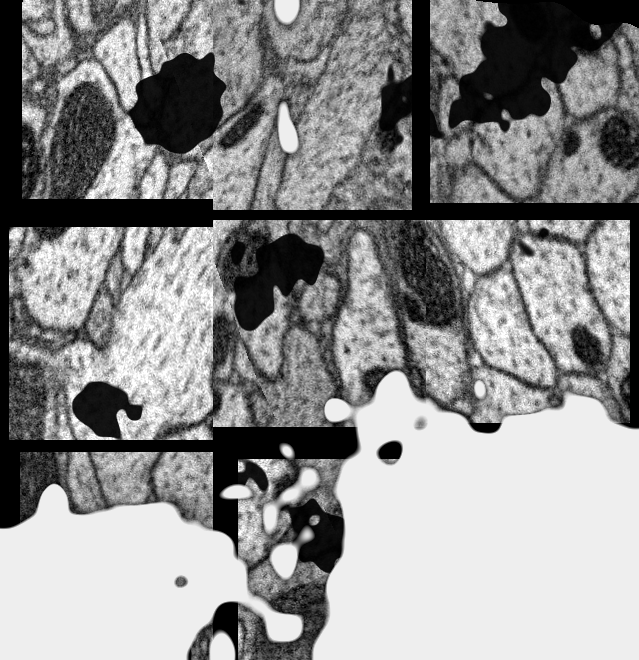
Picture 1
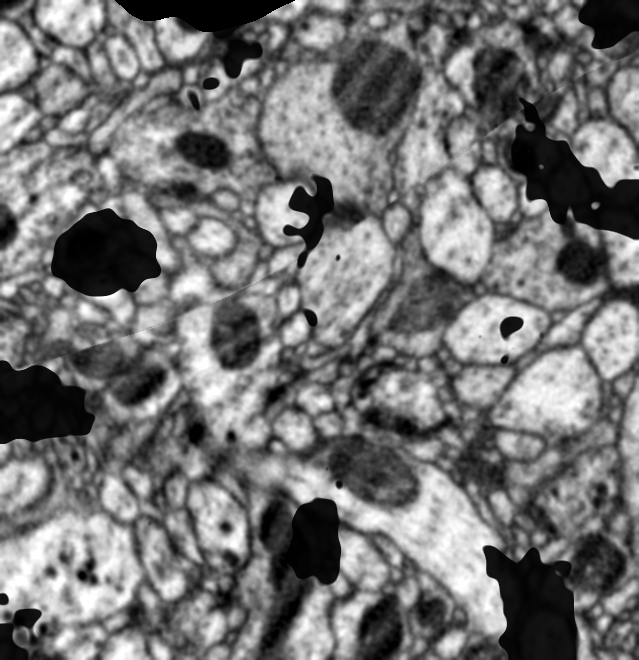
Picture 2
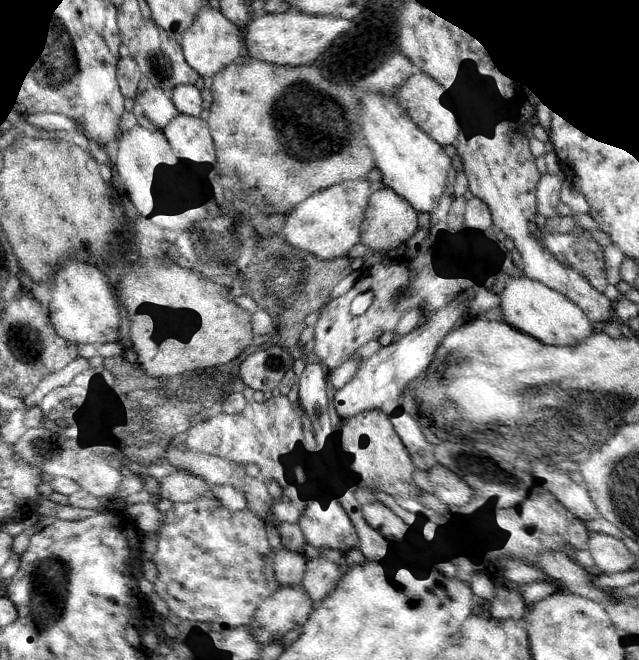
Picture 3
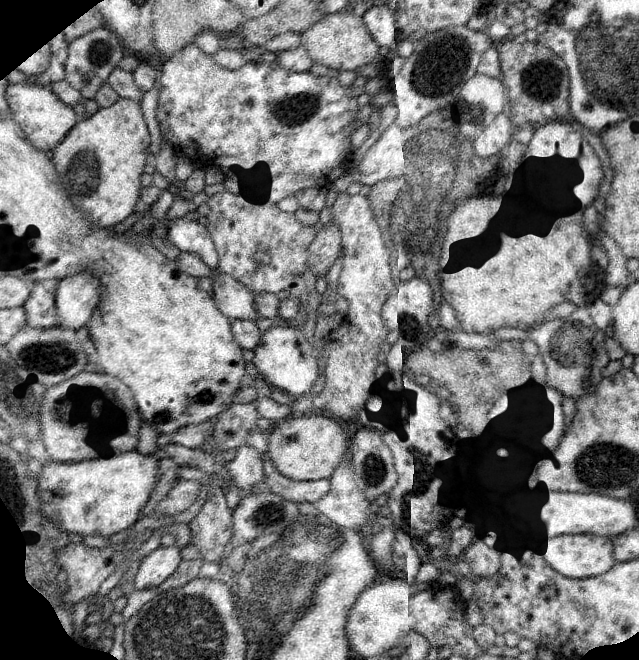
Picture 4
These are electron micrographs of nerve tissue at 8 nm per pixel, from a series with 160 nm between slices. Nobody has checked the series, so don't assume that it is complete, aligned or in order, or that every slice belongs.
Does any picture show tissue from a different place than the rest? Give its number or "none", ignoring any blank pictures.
1

